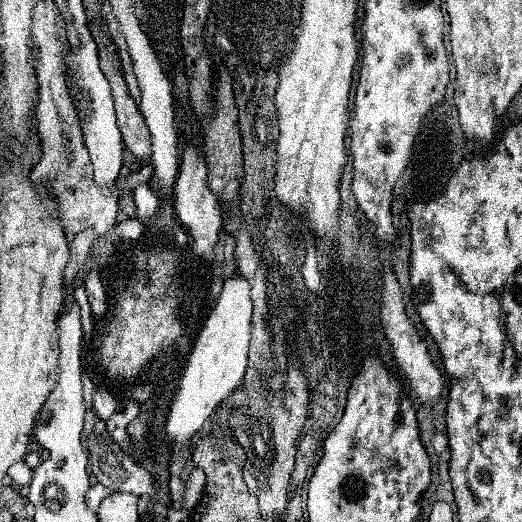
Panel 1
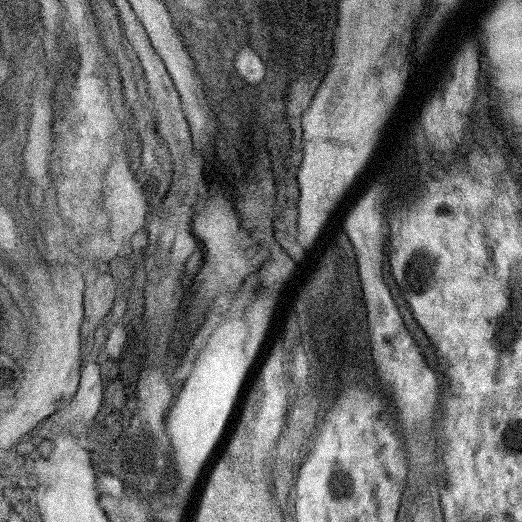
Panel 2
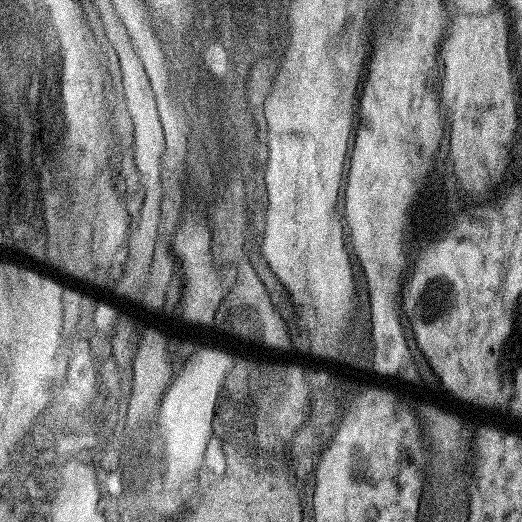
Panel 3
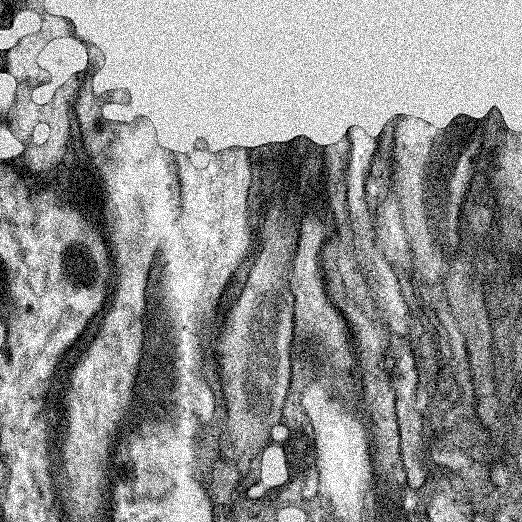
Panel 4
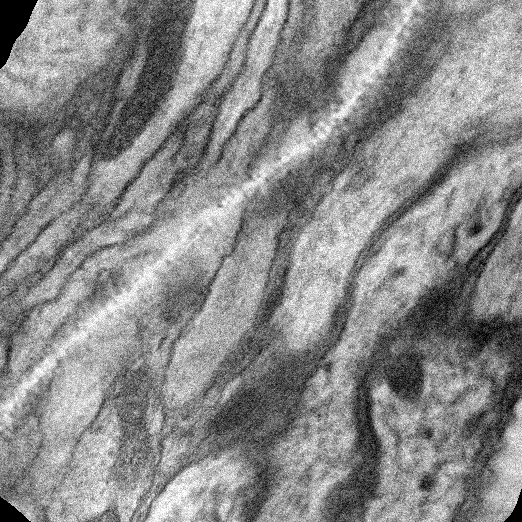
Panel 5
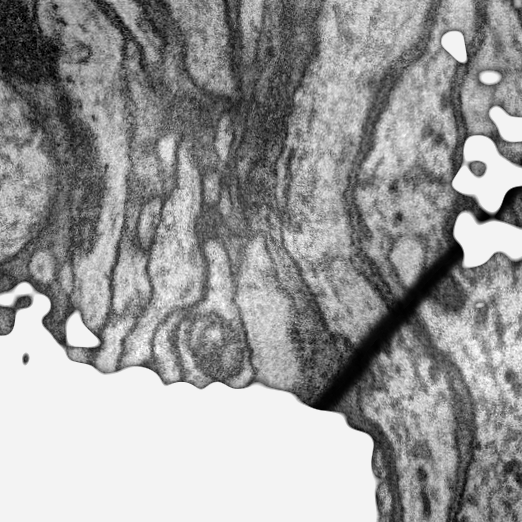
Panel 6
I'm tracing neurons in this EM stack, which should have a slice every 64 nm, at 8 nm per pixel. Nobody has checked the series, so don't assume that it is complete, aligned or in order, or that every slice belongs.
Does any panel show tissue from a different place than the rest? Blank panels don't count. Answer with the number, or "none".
none

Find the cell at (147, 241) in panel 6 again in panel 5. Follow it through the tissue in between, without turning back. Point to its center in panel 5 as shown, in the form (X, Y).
(195, 143)

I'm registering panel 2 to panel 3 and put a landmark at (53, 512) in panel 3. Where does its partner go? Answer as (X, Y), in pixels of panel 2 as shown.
(46, 502)

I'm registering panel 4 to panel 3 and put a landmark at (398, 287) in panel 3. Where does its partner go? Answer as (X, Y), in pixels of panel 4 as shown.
(119, 258)

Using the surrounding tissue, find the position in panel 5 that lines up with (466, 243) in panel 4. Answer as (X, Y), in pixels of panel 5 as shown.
(90, 132)

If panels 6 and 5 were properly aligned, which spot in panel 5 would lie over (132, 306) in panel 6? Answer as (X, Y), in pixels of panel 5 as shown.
(126, 225)

